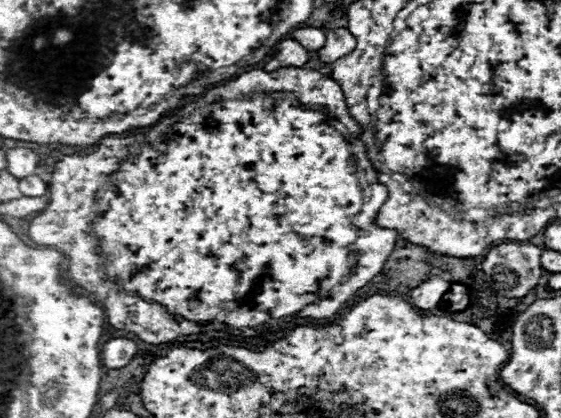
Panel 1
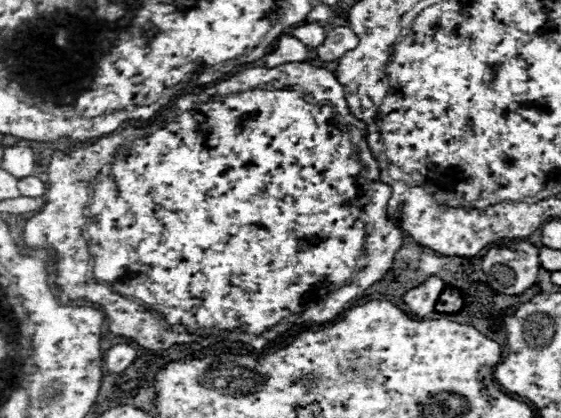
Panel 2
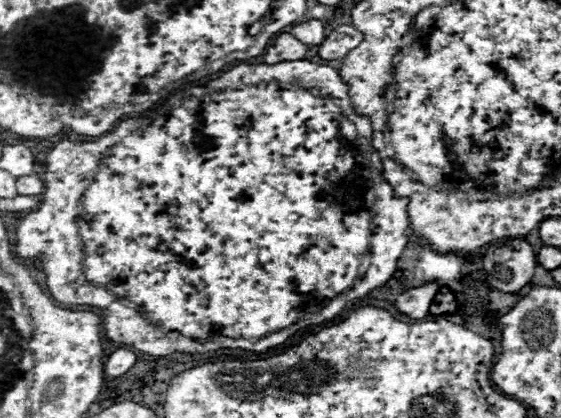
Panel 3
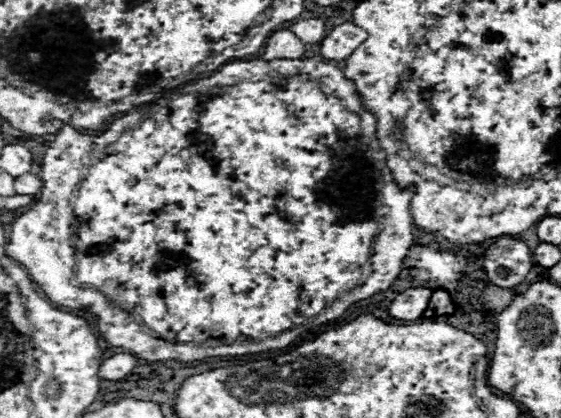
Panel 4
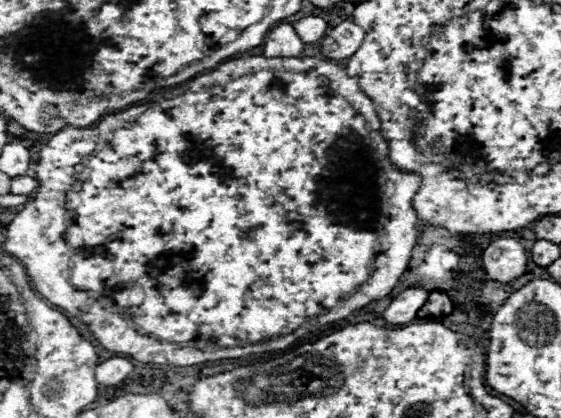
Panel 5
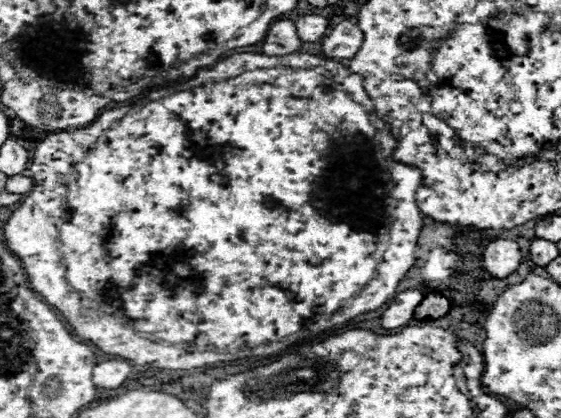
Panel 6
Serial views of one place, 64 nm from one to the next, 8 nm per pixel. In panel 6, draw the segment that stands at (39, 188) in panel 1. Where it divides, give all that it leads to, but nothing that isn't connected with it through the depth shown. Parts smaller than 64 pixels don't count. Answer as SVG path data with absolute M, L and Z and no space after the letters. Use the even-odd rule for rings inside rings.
M8 176L8 182L6 182L6 190L8 192L14 192L14 194L26 194L28 190L32 188L32 180L26 178L26 176Z

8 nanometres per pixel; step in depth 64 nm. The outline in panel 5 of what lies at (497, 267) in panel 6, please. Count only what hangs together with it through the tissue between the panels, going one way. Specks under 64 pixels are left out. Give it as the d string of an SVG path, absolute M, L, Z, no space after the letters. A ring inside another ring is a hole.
M498 238L484 250L482 262L492 280L506 284L524 274L526 250L514 238Z

